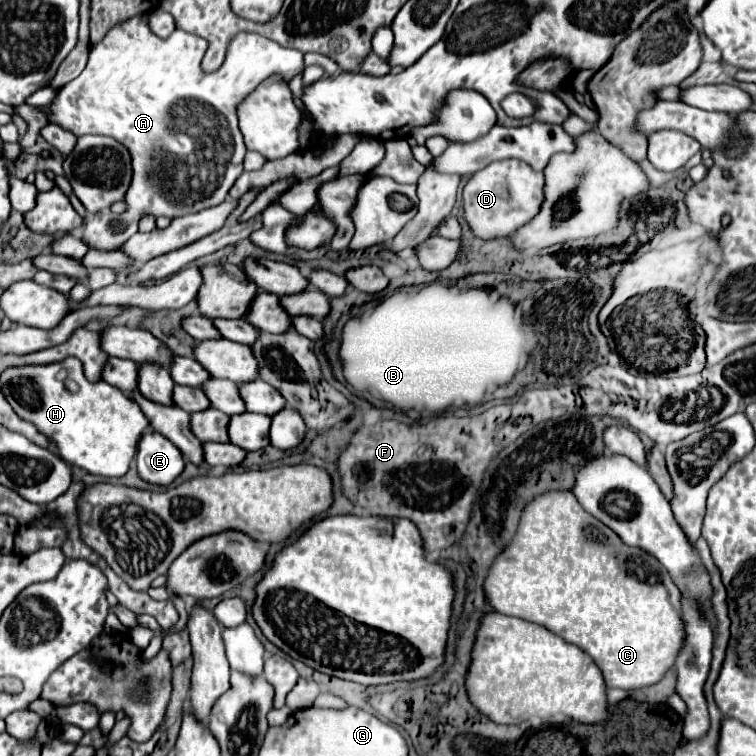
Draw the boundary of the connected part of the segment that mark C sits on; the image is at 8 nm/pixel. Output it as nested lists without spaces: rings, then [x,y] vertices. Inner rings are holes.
[[[549,491],[525,505],[517,535],[501,557],[493,561],[493,567],[489,567],[489,575],[483,579],[483,591],[487,603],[497,613],[547,627],[593,657],[607,687],[637,689],[631,695],[647,703],[663,703],[675,693],[675,671],[667,669],[673,667],[675,655],[685,643],[677,585],[653,555],[625,545],[617,533],[591,517],[569,491]]]

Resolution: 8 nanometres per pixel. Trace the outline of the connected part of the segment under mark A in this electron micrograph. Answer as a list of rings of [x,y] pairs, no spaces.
[[[137,15],[125,23],[119,23],[115,25],[105,37],[101,43],[93,45],[91,51],[89,51],[89,63],[85,67],[85,71],[73,79],[71,83],[63,85],[59,91],[57,91],[57,99],[45,107],[41,107],[39,111],[43,111],[47,115],[47,121],[49,123],[57,123],[59,127],[65,127],[69,129],[69,133],[73,135],[85,135],[85,133],[91,133],[91,135],[105,135],[105,137],[113,137],[117,139],[121,145],[127,147],[129,155],[131,155],[131,165],[133,165],[133,177],[131,177],[131,199],[127,197],[125,203],[127,203],[127,209],[117,215],[117,213],[111,213],[111,211],[99,211],[97,215],[89,217],[87,223],[85,223],[85,229],[83,229],[83,241],[91,247],[91,249],[101,249],[101,251],[113,251],[117,249],[125,239],[129,239],[131,235],[137,233],[137,223],[151,215],[151,217],[167,217],[167,219],[175,219],[175,217],[181,217],[181,215],[189,215],[189,213],[197,213],[197,211],[203,211],[203,209],[209,209],[213,205],[219,205],[221,201],[225,201],[225,197],[229,195],[229,189],[233,187],[235,179],[243,173],[243,157],[245,157],[245,143],[243,143],[243,135],[239,133],[239,127],[237,127],[237,105],[263,81],[267,79],[269,75],[273,73],[279,73],[285,81],[291,81],[297,73],[303,71],[303,53],[297,51],[297,49],[287,49],[287,47],[281,47],[279,43],[275,41],[269,41],[267,37],[261,37],[257,33],[247,33],[247,39],[245,39],[245,33],[241,35],[235,35],[227,47],[227,57],[225,57],[225,63],[221,65],[221,69],[217,73],[203,73],[201,69],[201,59],[207,51],[207,43],[205,39],[201,37],[195,37],[191,33],[185,33],[185,31],[173,31],[167,39],[159,39],[151,33],[151,29],[147,27],[147,15]]]

